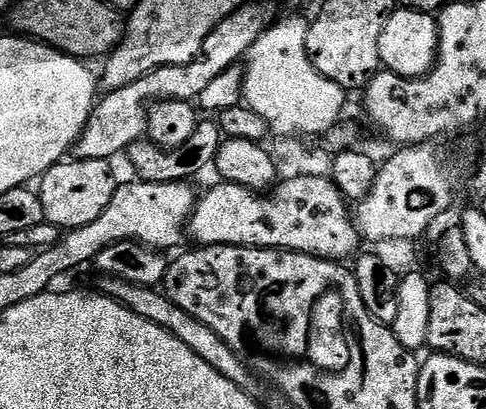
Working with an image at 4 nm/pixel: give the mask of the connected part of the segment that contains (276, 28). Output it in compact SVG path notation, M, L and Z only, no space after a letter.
M286 16L281 20L282 17L271 24L246 51L242 99L247 108L264 120L275 137L321 137L343 119L347 89L324 78L324 74L312 66L306 49L310 20L302 16Z

